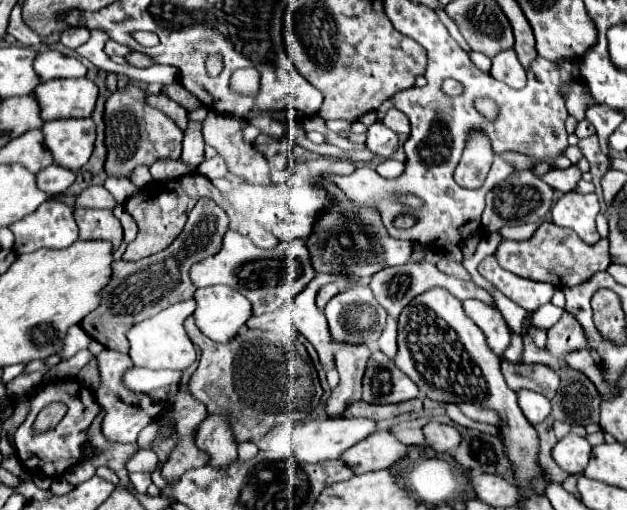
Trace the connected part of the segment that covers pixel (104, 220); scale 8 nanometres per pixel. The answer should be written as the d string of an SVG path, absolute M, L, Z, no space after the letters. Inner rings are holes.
M73 209L77 227L79 227L79 239L105 239L113 243L113 249L117 249L123 241L123 227L119 219L109 209Z

